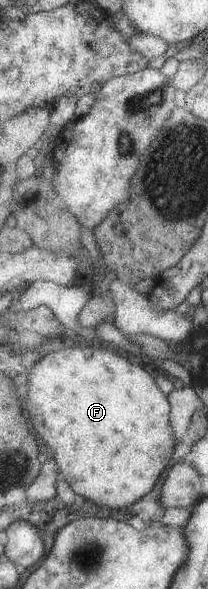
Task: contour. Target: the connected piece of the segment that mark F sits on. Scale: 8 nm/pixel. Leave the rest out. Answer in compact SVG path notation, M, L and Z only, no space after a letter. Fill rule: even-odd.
M95 342L90 347L68 347L47 355L29 375L28 409L40 437L54 447L56 461L66 475L66 481L80 495L97 506L118 509L136 503L154 491L162 473L168 469L177 444L171 424L171 401L155 379L156 374L143 362L134 363L118 353L112 353ZM72 415L74 415L74 449L72 449Z

